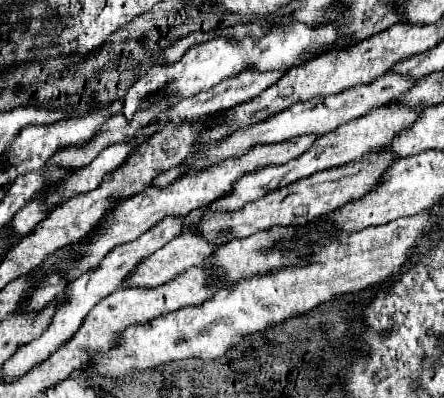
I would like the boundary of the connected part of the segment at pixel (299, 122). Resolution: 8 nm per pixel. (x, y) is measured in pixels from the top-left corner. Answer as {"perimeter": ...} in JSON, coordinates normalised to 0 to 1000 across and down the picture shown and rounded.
{"perimeter":[[[867,186],[863,196],[849,196],[831,211],[782,221],[768,236],[723,241],[723,246],[705,246],[696,256],[669,256],[651,276],[637,276],[633,286],[619,286],[615,296],[601,296],[597,307],[583,307],[579,317],[561,317],[561,327],[543,327],[543,337],[525,337],[525,347],[516,347],[516,357],[498,357],[498,367],[480,367],[480,377],[453,377],[453,387],[444,387],[444,427],[462,422],[462,417],[480,417],[480,407],[498,407],[498,397],[520,397],[525,387],[552,387],[552,377],[561,377],[561,367],[574,367],[574,362],[637,357],[646,347],[678,342],[678,337],[723,342],[723,337],[750,332],[759,317],[791,307],[800,296],[813,296],[827,281],[836,281],[840,271],[881,261],[890,246],[912,236],[912,226],[921,226],[930,211],[935,211],[935,201],[926,201],[926,196],[899,196],[899,186]]]}

